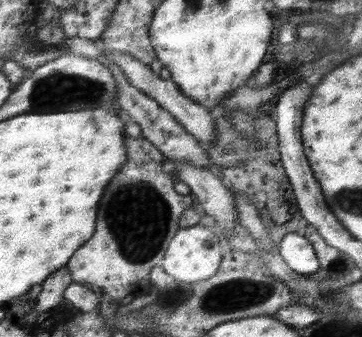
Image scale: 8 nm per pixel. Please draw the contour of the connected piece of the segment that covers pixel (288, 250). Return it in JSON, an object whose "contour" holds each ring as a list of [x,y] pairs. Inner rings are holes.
{"contour":[[[300,232],[286,234],[277,246],[278,252],[296,273],[307,275],[319,271],[315,249]]]}

